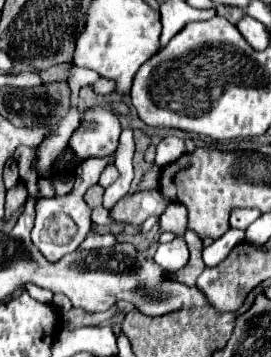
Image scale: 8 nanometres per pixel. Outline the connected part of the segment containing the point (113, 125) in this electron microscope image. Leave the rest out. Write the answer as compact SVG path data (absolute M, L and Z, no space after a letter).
M90 108L84 112L84 122L94 120L98 122L96 130L80 130L74 134L68 142L68 146L80 156L80 158L96 158L96 156L108 156L116 152L118 136L122 132L118 116L104 108Z

